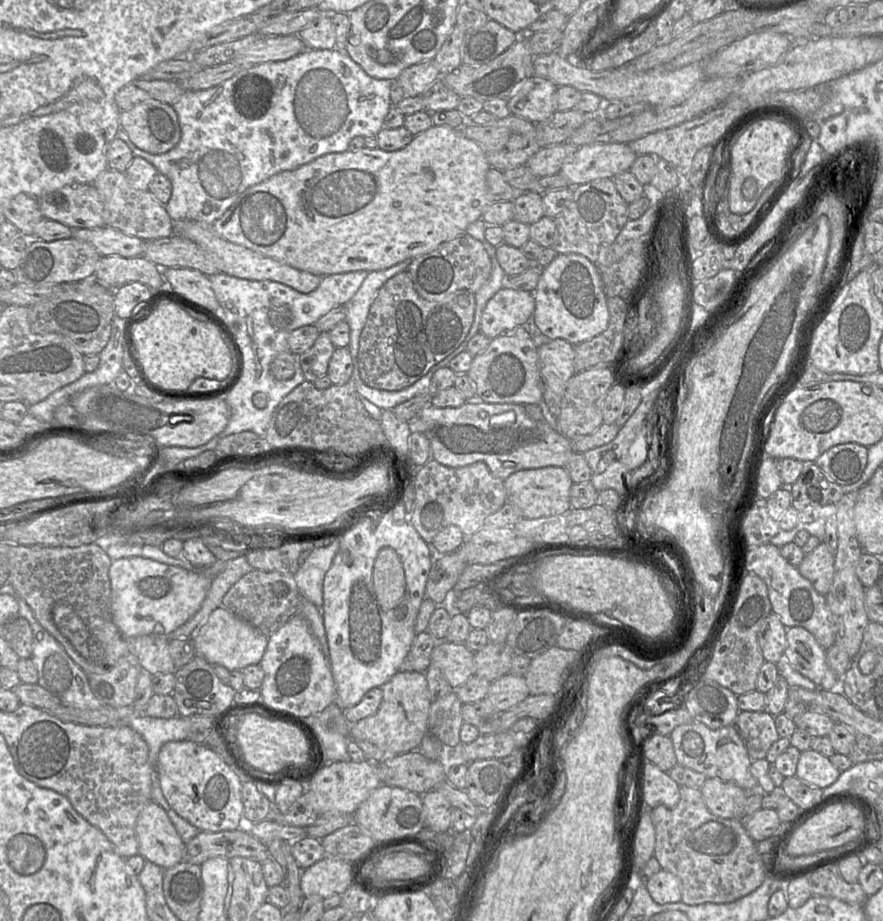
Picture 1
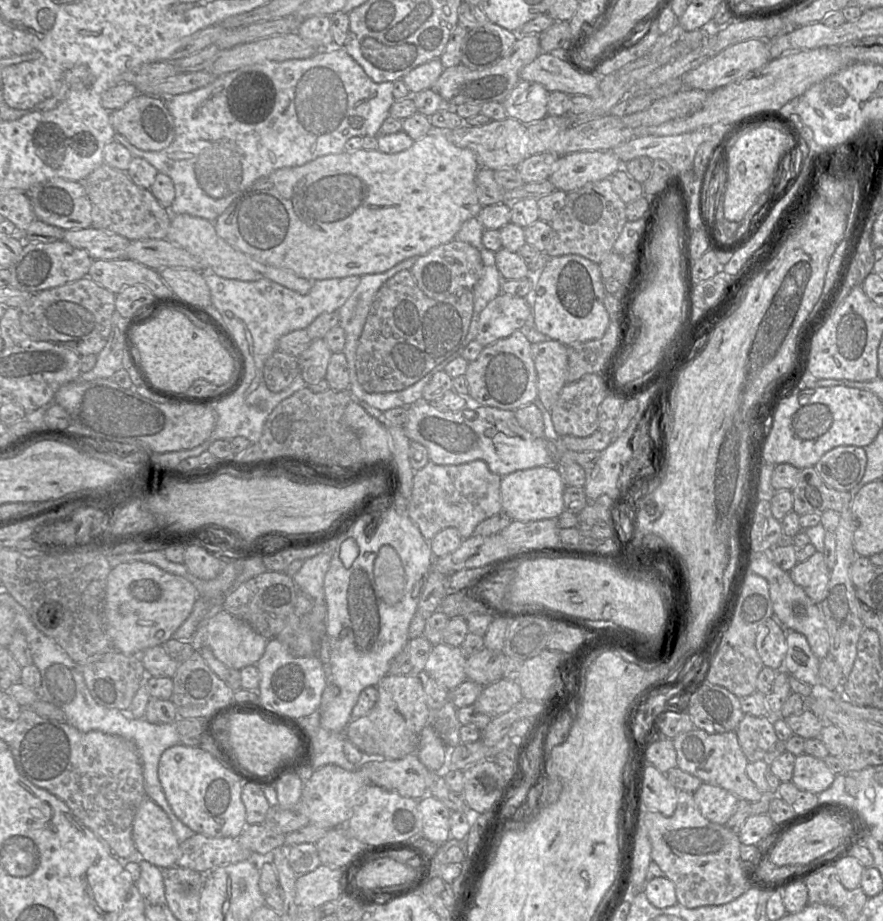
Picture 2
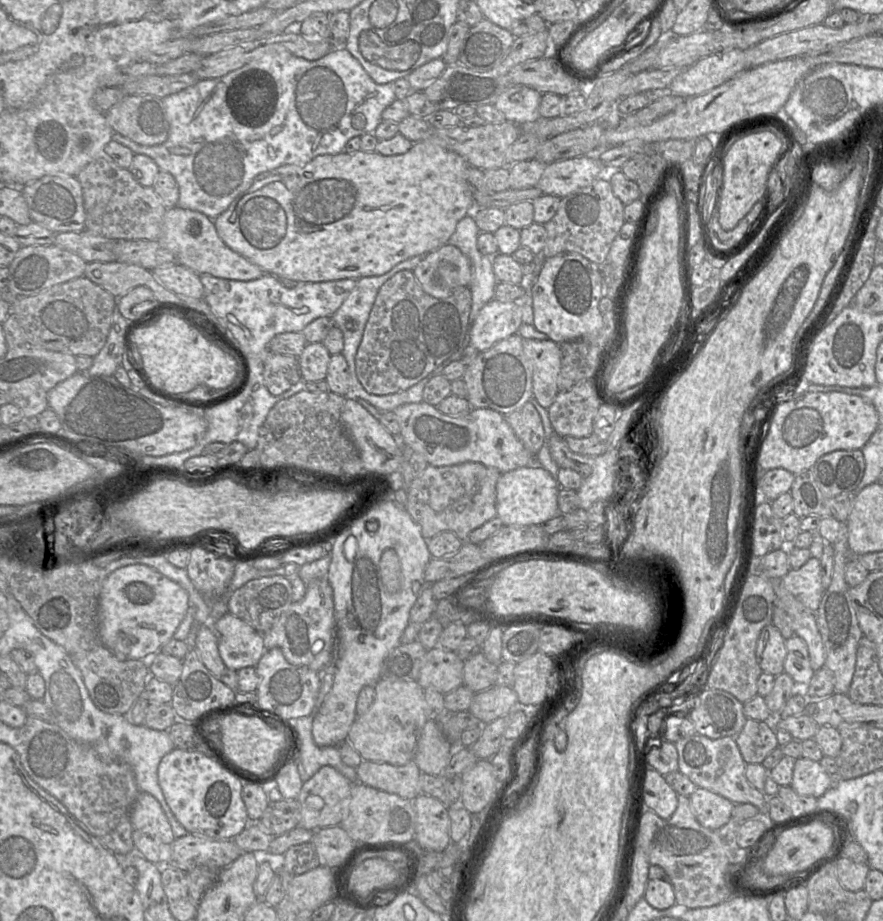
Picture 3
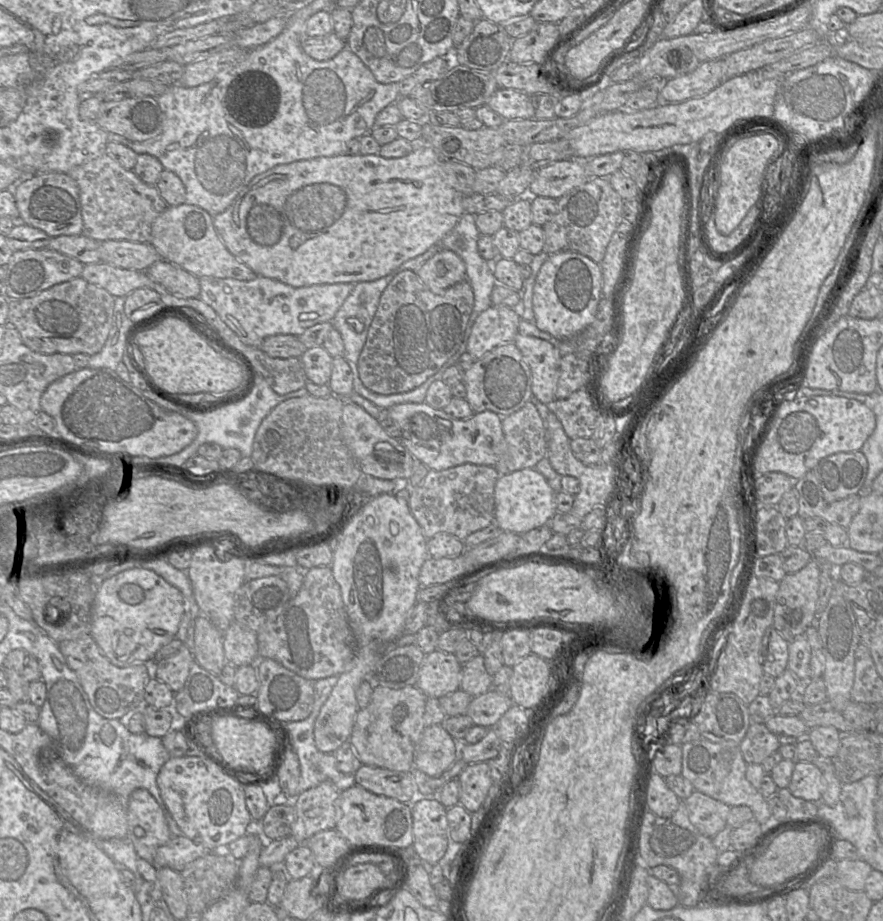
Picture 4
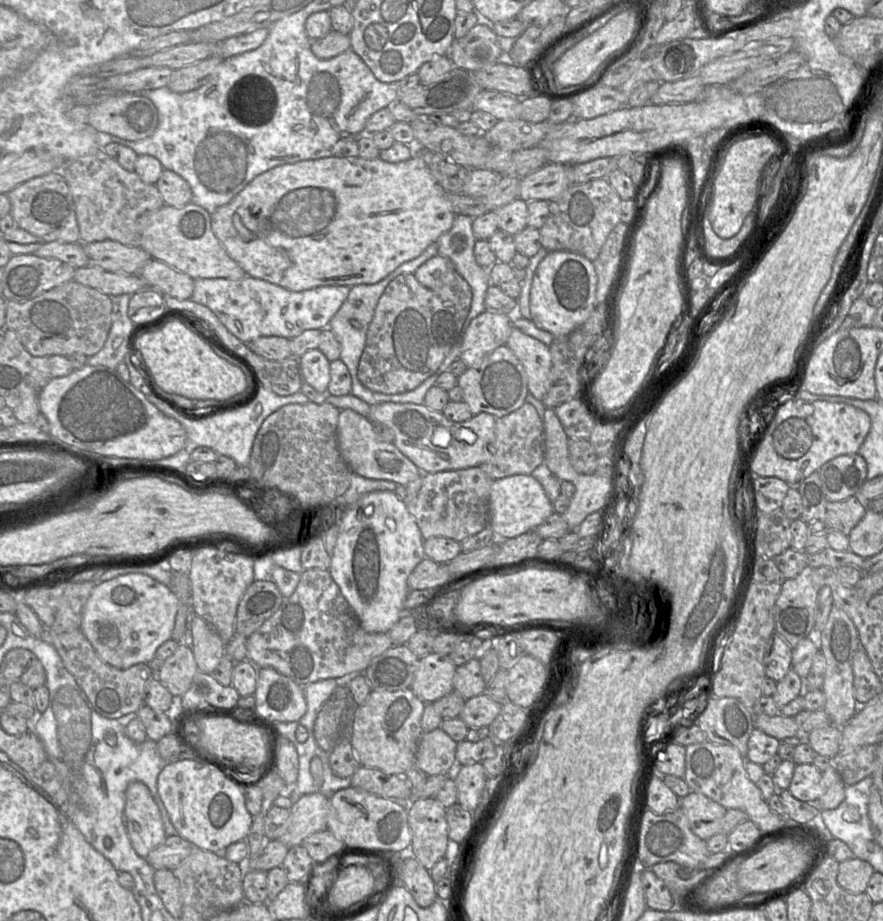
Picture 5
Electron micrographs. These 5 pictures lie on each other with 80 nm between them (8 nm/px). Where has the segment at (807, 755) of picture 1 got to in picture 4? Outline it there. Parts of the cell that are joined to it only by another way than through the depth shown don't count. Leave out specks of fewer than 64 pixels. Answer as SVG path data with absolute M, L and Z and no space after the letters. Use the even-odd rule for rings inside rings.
M795 762L788 789L797 798L821 802L824 792L823 772L812 762Z

